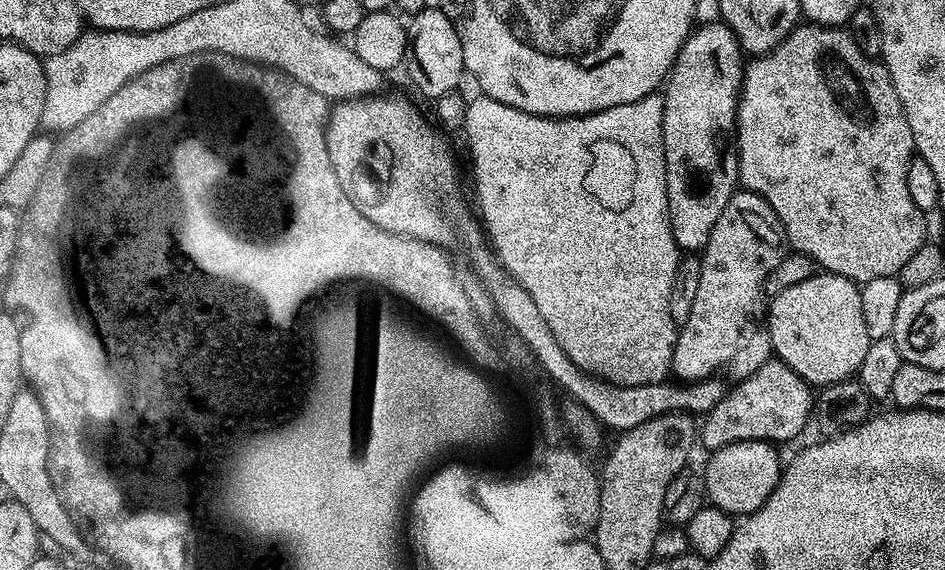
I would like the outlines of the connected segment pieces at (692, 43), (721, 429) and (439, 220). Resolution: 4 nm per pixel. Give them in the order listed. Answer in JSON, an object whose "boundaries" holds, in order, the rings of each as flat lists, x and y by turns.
{"boundaries":[[[704,22,688,35,662,85,662,138,666,154,668,217,677,249,688,254,696,254,703,249,710,230,714,230,714,222,718,222,718,214,726,210,726,202,730,202,738,184,737,169,720,161,720,139,733,131,745,67,746,56,736,33,723,22]],[[769,358,761,368,756,368,741,384,729,387,724,396,703,417,698,439,708,449,725,448,739,440,792,440,810,424,814,412,814,392,797,372,790,370,780,360]],[[364,94,331,105,326,125,328,153,342,190,371,224,395,236,421,240,445,250,460,248,463,244,478,247,483,240,485,242,486,236,464,201,460,168,456,165,451,142,434,125,428,124,427,118,410,101,400,96,380,95]]]}

